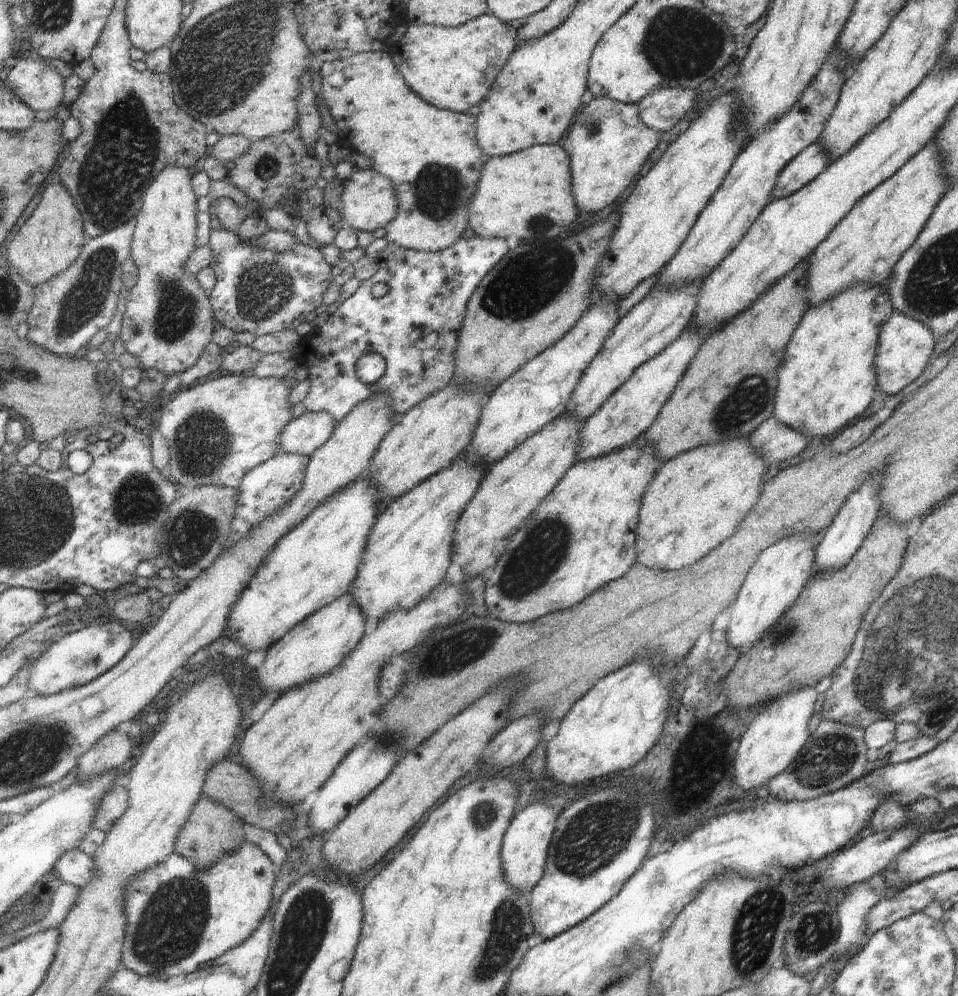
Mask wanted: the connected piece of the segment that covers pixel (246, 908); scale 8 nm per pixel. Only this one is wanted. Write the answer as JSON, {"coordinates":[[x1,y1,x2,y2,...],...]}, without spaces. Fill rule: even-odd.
{"coordinates":[[245,841,233,854,225,854,211,868,197,868,185,856,173,853,163,864,141,872,125,888,125,944,123,966,141,976,163,975,166,979,193,974,205,962,215,962,233,948,247,942,272,909,277,868,258,844]]}

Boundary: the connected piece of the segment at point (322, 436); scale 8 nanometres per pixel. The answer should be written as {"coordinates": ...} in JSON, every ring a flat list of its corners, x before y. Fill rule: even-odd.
{"coordinates":[[305,412,283,430,281,451,283,453,311,456,332,436,337,422,327,412]]}

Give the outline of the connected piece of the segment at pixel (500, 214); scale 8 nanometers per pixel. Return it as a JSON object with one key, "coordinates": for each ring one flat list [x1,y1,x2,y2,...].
{"coordinates":[[535,145,511,156,491,157,481,170,481,180,477,192,469,204,469,226,475,236,483,238,507,238,511,234,523,240,541,240,557,238,577,220,579,206,573,194,573,176,571,160,564,147,553,145]]}

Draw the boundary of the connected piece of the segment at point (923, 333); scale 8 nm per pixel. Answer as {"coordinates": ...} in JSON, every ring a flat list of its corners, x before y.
{"coordinates":[[892,311,889,318,881,324,877,336,877,350,873,360,877,390,891,396,901,392,905,386,913,382,923,372,933,352,935,340,935,334,921,322,907,318,903,313]]}

